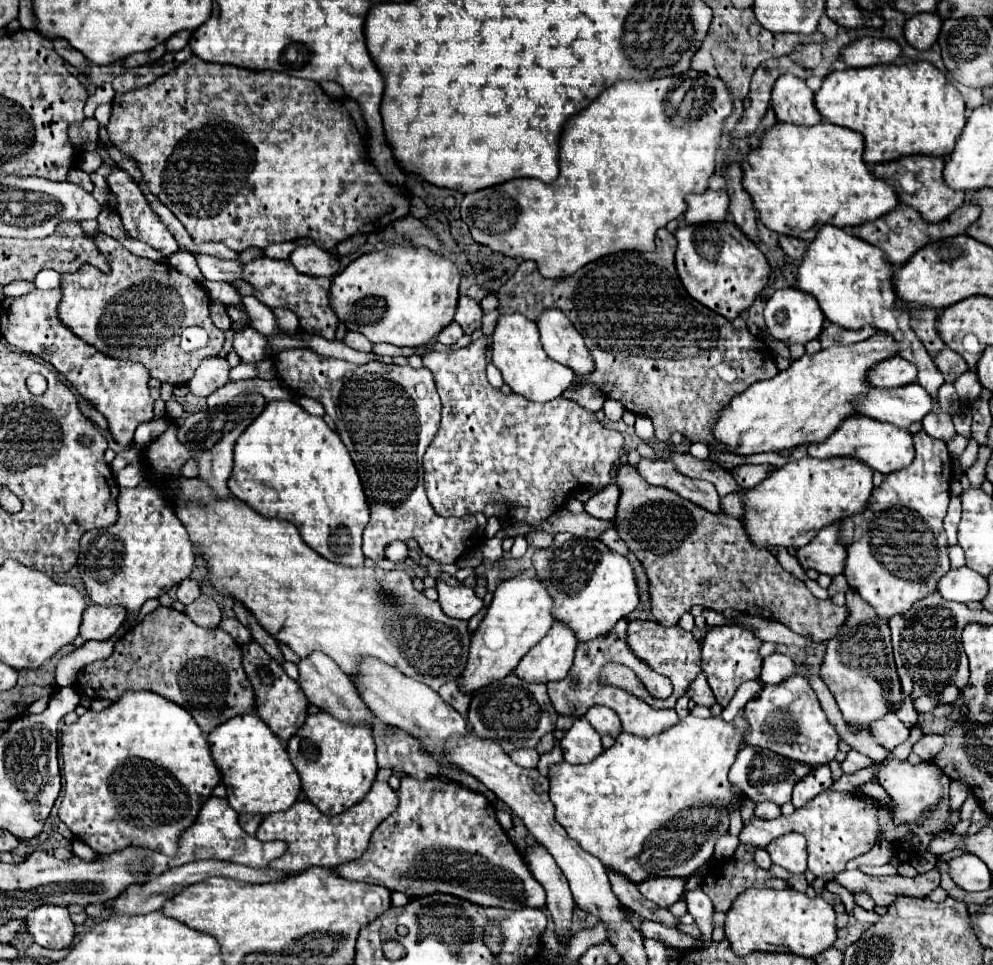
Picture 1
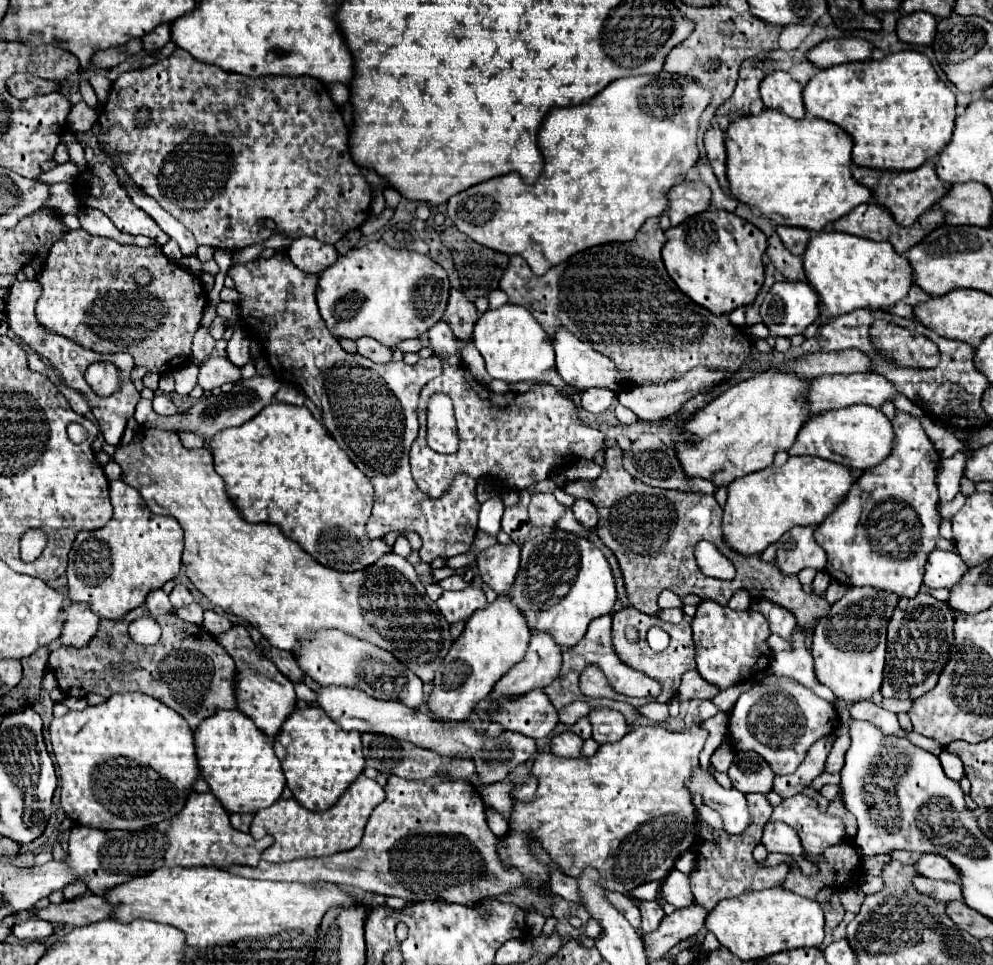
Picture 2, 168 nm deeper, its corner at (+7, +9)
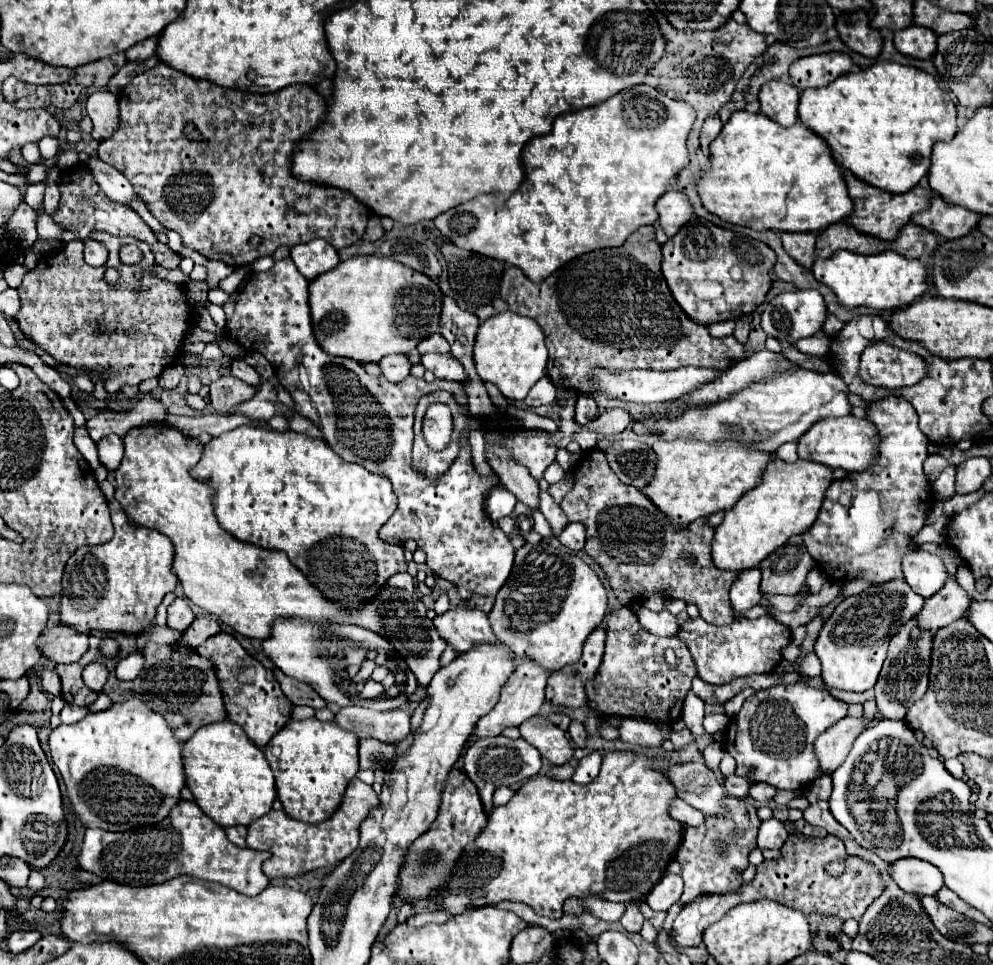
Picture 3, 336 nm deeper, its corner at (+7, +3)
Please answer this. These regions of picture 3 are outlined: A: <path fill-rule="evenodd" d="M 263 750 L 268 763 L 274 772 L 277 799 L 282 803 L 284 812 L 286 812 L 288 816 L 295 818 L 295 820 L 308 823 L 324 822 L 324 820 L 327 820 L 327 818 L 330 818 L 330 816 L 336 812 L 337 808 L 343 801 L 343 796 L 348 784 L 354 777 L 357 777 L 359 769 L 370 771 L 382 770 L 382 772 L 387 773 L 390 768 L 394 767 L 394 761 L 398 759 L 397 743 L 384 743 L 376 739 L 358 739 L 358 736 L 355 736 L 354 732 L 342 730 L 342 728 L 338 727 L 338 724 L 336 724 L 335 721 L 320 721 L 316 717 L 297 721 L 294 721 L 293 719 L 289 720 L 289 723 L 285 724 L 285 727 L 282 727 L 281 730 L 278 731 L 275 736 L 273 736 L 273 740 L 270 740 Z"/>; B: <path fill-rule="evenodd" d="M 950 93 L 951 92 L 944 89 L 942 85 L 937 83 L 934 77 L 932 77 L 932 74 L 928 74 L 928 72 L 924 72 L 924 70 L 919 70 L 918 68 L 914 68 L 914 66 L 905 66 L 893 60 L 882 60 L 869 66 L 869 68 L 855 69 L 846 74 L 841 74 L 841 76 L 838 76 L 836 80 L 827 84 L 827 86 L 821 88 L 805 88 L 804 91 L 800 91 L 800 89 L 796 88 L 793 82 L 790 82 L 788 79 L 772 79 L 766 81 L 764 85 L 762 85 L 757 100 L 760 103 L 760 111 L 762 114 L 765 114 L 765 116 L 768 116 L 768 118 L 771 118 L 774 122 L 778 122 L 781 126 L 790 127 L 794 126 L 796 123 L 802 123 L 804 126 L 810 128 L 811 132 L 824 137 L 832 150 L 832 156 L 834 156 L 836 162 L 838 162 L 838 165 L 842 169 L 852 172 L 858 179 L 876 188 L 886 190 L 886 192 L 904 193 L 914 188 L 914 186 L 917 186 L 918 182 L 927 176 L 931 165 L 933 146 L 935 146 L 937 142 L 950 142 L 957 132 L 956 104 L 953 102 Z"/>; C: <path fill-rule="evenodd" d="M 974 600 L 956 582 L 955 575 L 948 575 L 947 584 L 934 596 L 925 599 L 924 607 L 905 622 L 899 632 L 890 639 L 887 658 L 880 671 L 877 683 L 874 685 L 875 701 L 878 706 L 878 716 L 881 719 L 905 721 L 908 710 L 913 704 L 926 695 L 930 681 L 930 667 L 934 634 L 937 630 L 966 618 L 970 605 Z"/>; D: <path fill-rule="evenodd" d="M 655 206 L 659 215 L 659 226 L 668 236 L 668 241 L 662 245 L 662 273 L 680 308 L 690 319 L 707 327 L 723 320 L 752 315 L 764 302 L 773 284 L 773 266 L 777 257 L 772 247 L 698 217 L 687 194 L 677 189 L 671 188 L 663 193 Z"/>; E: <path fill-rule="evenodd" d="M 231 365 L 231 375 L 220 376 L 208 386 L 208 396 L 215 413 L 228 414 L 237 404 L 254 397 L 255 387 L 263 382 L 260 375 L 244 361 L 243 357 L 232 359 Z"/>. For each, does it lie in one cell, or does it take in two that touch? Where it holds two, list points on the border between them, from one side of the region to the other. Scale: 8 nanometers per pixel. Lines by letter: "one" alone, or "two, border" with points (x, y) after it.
A: two, border (359, 739), (358, 754), (359, 768)
B: two, border (801, 91), (797, 106), (799, 122)
C: two, border (916, 615), (915, 618), (922, 628), (928, 628), (934, 632)
D: two, border (694, 214), (681, 227), (668, 238)
E: two, border (230, 375), (243, 381), (255, 386)

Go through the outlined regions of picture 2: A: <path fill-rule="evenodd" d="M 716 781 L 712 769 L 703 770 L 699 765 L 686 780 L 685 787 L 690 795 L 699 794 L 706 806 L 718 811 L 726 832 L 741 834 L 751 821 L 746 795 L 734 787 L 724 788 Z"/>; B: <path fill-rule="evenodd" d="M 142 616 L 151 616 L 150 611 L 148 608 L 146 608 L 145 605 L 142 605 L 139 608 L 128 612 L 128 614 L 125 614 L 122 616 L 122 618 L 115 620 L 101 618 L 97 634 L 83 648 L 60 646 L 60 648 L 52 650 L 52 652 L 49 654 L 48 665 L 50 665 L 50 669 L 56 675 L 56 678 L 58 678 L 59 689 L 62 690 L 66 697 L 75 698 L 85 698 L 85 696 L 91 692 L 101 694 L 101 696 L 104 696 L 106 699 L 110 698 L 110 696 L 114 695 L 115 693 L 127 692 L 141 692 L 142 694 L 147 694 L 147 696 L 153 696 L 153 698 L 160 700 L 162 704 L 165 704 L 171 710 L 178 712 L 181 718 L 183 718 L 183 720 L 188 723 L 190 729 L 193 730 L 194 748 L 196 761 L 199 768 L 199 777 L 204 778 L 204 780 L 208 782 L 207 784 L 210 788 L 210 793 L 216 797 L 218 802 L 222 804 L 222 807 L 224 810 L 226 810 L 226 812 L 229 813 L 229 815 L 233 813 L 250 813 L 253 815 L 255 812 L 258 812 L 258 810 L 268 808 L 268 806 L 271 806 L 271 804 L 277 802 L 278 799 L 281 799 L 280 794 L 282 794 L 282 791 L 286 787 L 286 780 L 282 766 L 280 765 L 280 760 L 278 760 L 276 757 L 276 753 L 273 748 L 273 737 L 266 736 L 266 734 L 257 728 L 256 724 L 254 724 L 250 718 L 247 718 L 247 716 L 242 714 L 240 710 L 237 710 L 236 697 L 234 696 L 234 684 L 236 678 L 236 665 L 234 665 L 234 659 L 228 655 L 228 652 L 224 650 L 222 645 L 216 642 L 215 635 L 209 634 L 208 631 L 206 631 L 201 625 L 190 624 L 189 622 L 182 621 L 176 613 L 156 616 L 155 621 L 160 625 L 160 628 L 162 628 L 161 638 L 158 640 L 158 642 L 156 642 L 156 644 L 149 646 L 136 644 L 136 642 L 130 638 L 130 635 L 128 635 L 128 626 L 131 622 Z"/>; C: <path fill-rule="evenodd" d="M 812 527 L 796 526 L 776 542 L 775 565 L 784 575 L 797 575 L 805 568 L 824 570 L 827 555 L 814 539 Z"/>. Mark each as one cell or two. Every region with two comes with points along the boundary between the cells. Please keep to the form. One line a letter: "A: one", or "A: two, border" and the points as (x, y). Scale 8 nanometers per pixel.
A: one
B: two, border (236, 709), (222, 709), (209, 715), (194, 731)
C: one

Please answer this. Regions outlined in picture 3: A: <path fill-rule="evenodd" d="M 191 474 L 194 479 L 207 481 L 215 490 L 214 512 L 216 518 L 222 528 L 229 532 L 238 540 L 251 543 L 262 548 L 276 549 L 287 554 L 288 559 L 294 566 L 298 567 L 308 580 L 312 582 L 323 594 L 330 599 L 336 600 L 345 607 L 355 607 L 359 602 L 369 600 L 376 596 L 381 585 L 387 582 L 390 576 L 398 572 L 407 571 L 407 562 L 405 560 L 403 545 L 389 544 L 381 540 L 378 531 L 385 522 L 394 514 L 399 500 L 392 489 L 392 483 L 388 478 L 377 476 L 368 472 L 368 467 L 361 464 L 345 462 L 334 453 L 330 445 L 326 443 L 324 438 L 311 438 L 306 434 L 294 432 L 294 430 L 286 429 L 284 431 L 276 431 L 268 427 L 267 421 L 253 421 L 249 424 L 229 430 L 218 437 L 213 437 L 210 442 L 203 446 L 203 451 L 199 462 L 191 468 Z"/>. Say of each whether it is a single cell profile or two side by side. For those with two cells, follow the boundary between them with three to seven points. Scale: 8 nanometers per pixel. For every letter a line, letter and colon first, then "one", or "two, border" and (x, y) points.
A: one

